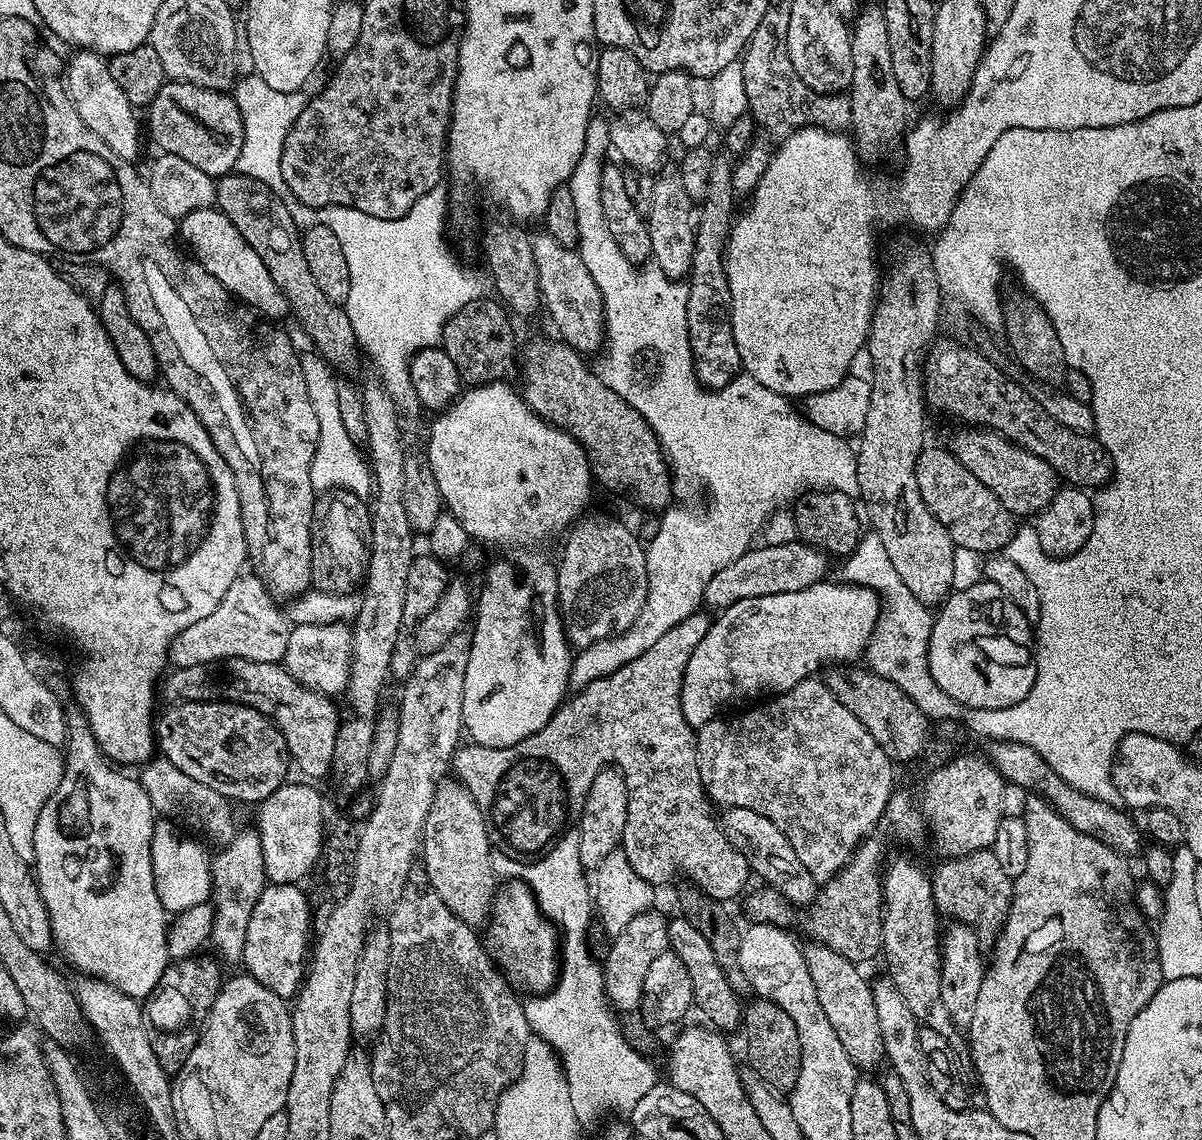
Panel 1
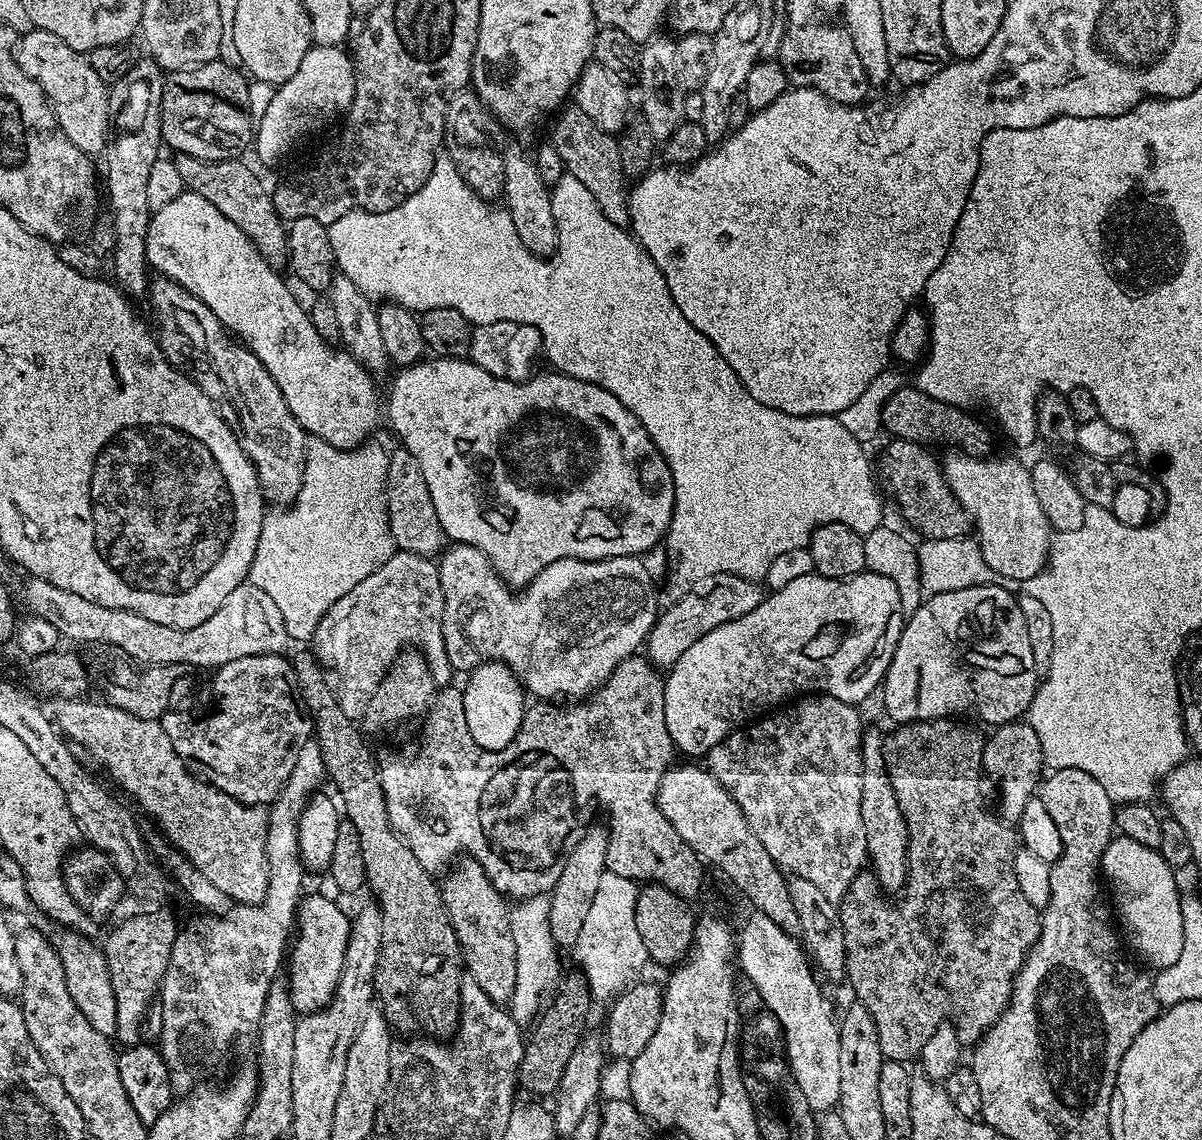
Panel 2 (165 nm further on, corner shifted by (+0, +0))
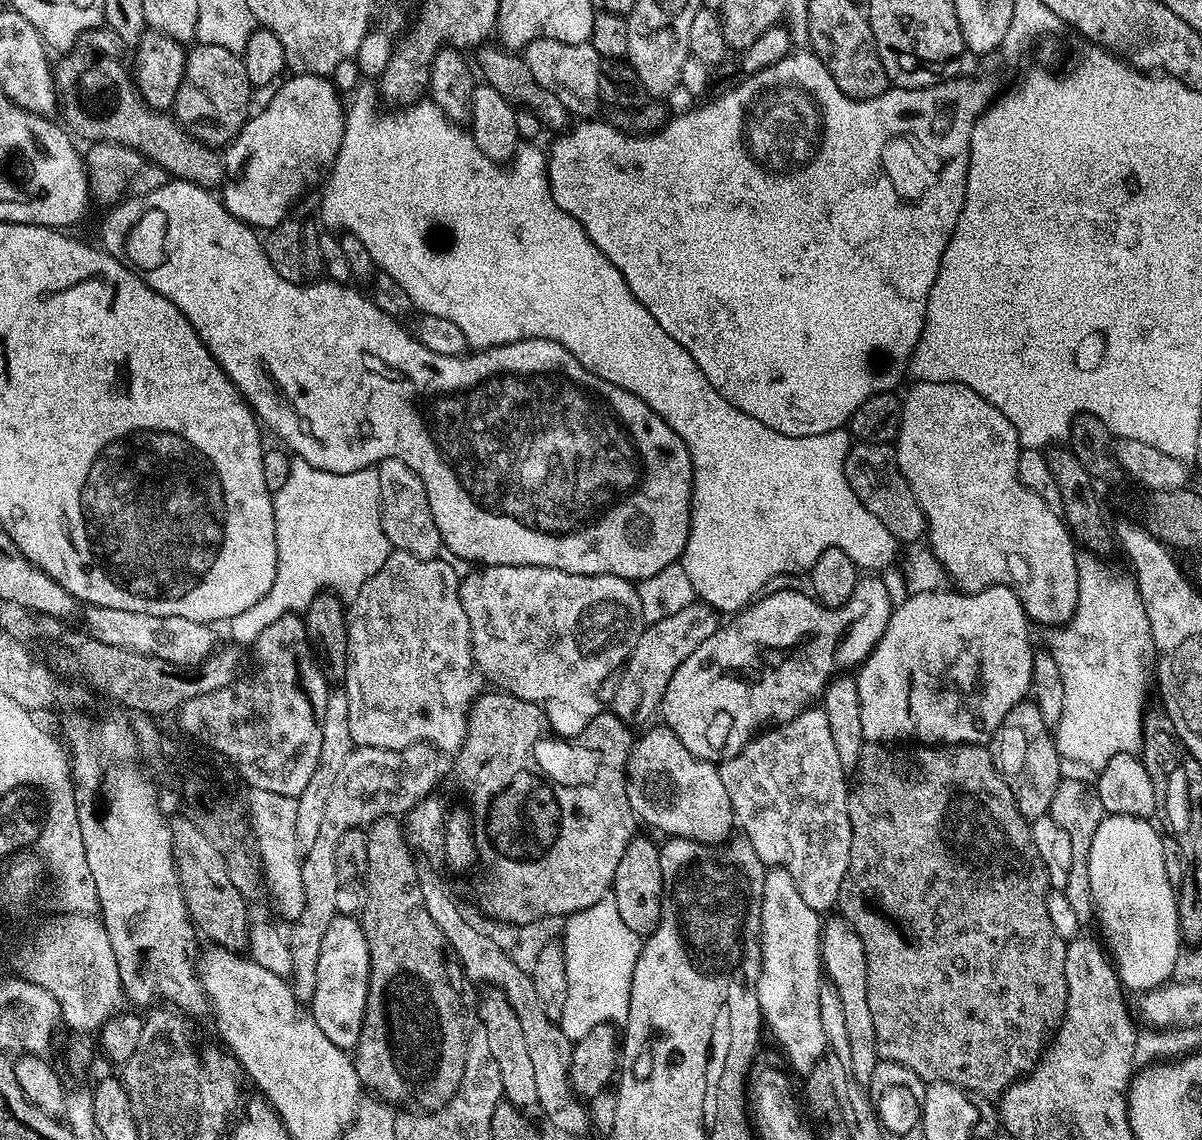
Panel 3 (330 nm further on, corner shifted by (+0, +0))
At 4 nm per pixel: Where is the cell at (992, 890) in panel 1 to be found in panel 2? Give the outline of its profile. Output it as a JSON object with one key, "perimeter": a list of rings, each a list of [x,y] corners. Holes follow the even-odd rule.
{"perimeter":[[[945,718],[943,720],[916,720],[913,724],[901,724],[893,727],[892,733],[884,736],[884,761],[890,774],[890,786],[894,786],[894,795],[898,797],[898,806],[902,806],[902,818],[906,818],[908,831],[908,880],[902,889],[902,895],[893,904],[888,904],[889,897],[885,895],[876,877],[871,871],[861,870],[850,882],[844,899],[839,901],[842,935],[846,938],[846,962],[844,974],[846,984],[852,987],[855,999],[866,1010],[870,1010],[870,1018],[874,1018],[874,1026],[878,1030],[878,1046],[885,1060],[901,1062],[915,1061],[920,1055],[922,1046],[934,1030],[942,1022],[942,1018],[954,1018],[956,1033],[961,1045],[972,1046],[987,1032],[988,1027],[1008,1009],[1012,1000],[1012,981],[1024,965],[1028,951],[1034,947],[1040,937],[1041,913],[1022,894],[1018,886],[1018,878],[1014,878],[1014,854],[1018,847],[1018,836],[1015,831],[995,811],[984,805],[984,792],[980,789],[980,780],[984,771],[984,741],[972,728],[959,724],[959,719]]]}

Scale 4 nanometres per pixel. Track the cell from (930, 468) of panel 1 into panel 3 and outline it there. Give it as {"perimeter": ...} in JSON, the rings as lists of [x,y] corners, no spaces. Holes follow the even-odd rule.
{"perimeter":[[[853,443],[846,454],[844,463],[844,473],[846,482],[850,482],[850,490],[894,534],[894,538],[901,545],[907,546],[923,541],[926,536],[926,525],[924,522],[924,512],[918,506],[906,478],[898,470],[898,462],[892,444],[862,444]]]}

